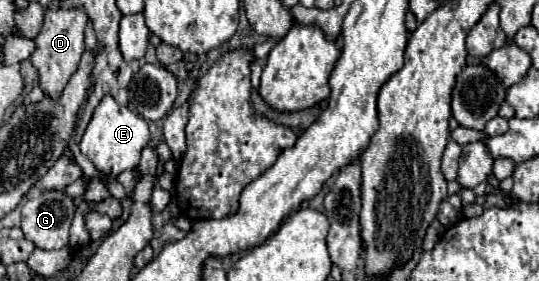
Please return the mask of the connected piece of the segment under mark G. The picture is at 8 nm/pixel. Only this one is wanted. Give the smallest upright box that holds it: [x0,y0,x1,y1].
[22,191,76,249]

